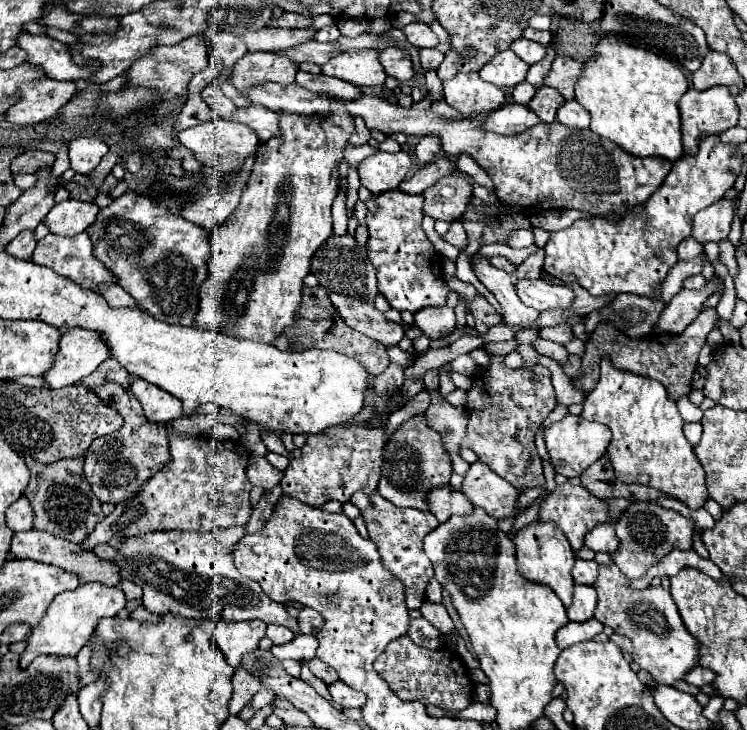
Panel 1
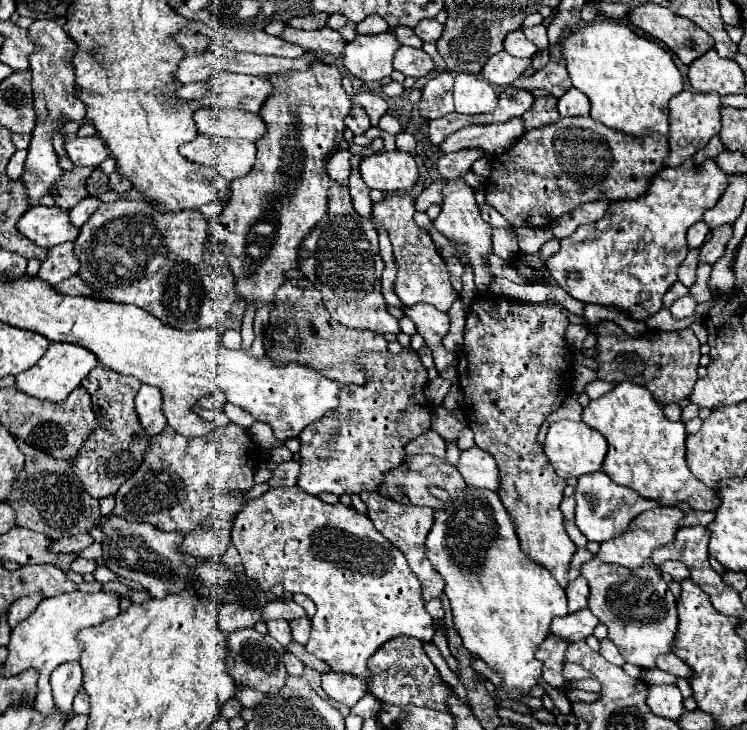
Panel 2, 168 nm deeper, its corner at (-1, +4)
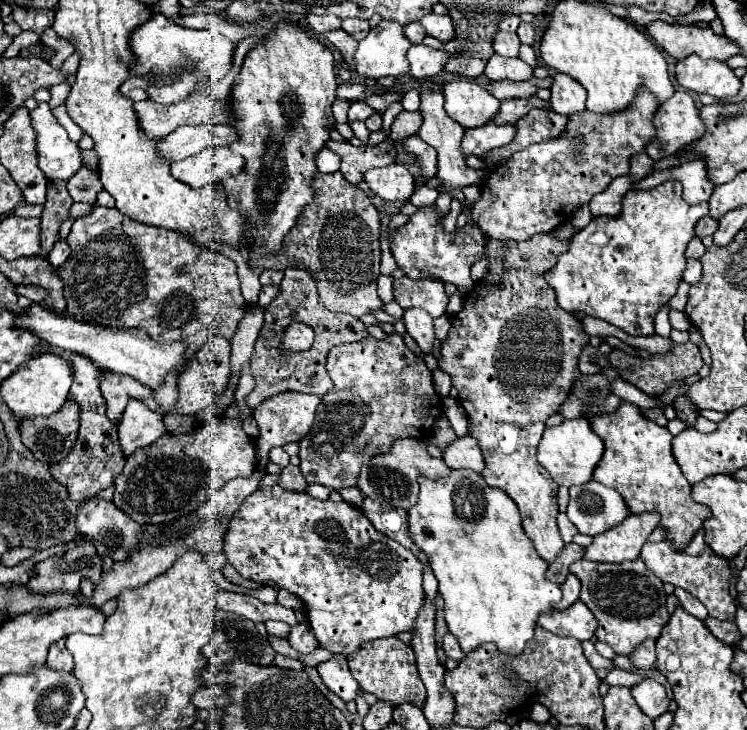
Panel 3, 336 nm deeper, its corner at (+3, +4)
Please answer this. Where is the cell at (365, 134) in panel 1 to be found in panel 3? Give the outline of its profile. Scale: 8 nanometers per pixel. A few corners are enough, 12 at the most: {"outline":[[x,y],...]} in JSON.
{"outline":[[353,101],[349,123],[365,121],[375,111],[365,101]]}

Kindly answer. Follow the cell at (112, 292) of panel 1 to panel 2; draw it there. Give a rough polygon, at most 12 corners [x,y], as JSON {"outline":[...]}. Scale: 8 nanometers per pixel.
{"outline":[[77,275],[53,285],[63,295],[89,295],[91,289]]}

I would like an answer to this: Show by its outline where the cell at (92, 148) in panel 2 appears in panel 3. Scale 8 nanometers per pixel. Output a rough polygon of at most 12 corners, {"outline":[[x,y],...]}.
{"outline":[[47,103],[31,111],[39,167],[67,181],[81,167],[81,149]]}

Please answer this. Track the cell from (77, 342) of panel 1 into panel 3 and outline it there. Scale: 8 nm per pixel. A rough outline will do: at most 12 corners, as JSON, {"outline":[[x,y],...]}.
{"outline":[[43,353],[1,383],[15,419],[59,411],[73,365]]}

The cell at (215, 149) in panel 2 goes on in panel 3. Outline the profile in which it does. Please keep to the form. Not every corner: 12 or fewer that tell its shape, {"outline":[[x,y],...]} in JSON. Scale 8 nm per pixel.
{"outline":[[209,147],[175,161],[171,171],[191,187],[239,175],[245,159]]}

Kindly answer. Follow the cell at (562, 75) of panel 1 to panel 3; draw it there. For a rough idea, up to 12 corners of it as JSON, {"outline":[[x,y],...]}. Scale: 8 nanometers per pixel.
{"outline":[[553,77],[495,81],[487,91],[497,99],[531,97],[551,87]]}

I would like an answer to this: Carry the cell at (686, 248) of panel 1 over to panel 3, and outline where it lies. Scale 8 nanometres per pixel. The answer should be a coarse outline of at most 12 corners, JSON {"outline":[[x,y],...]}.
{"outline":[[709,215],[699,219],[695,227],[697,237],[713,235],[717,221]]}

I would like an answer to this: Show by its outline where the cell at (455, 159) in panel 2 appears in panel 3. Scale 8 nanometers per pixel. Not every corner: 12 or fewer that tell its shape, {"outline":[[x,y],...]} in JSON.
{"outline":[[513,125],[467,129],[461,151],[483,157],[513,139]]}

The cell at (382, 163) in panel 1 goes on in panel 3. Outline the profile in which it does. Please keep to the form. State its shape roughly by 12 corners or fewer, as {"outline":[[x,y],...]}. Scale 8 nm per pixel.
{"outline":[[401,163],[369,169],[365,183],[385,201],[407,201],[413,175]]}

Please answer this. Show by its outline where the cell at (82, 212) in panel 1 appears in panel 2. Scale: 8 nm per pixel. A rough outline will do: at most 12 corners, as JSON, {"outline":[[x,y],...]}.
{"outline":[[31,207],[17,231],[39,247],[75,241],[69,211]]}

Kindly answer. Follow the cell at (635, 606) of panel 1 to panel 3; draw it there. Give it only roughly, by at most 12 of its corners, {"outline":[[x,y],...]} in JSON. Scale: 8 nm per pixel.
{"outline":[[641,559],[569,571],[617,655],[669,621],[661,579]]}

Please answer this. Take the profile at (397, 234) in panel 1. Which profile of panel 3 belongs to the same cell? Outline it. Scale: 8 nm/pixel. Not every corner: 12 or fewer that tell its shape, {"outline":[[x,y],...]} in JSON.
{"outline":[[435,277],[393,281],[393,297],[403,309],[421,307],[445,315],[449,301]]}

